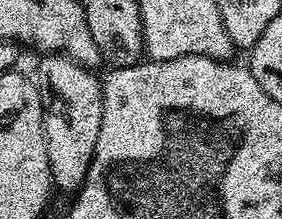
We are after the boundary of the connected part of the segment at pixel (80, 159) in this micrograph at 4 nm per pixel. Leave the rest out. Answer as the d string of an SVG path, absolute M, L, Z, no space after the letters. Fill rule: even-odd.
M46 54L42 59L41 87L44 89L44 111L42 121L46 127L46 149L50 163L50 179L53 187L62 192L77 193L84 182L92 154L96 150L96 138L100 134L100 118L104 118L104 102L102 101L102 80L94 77L91 69L80 66L72 58L61 54Z

